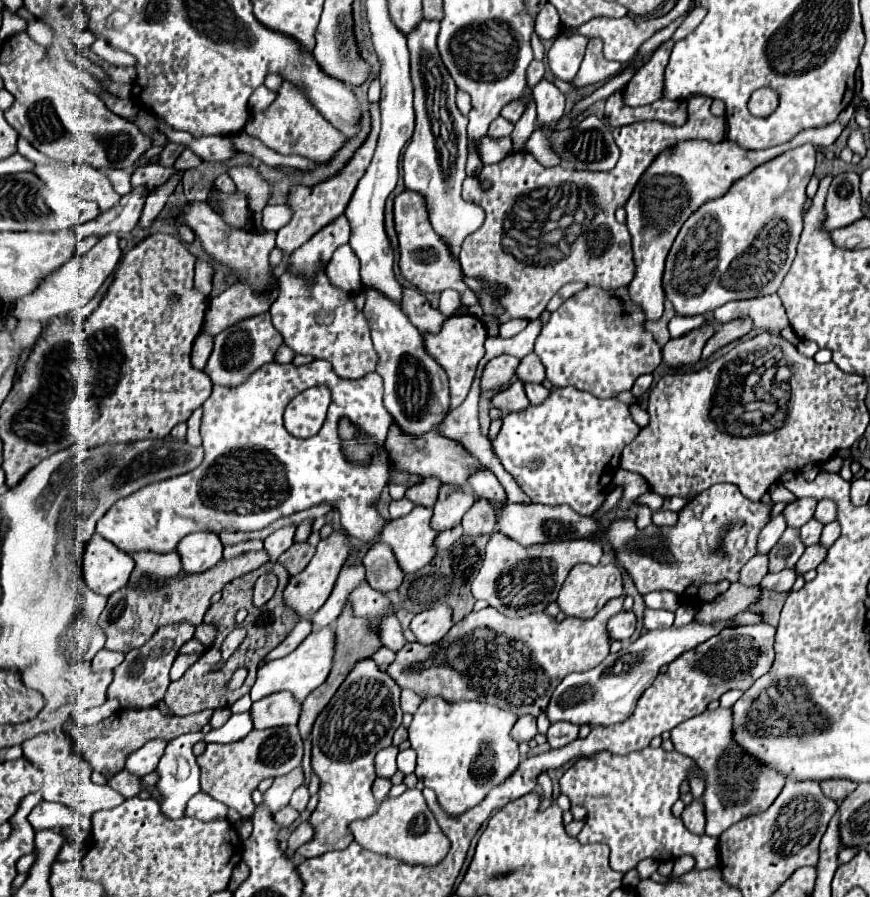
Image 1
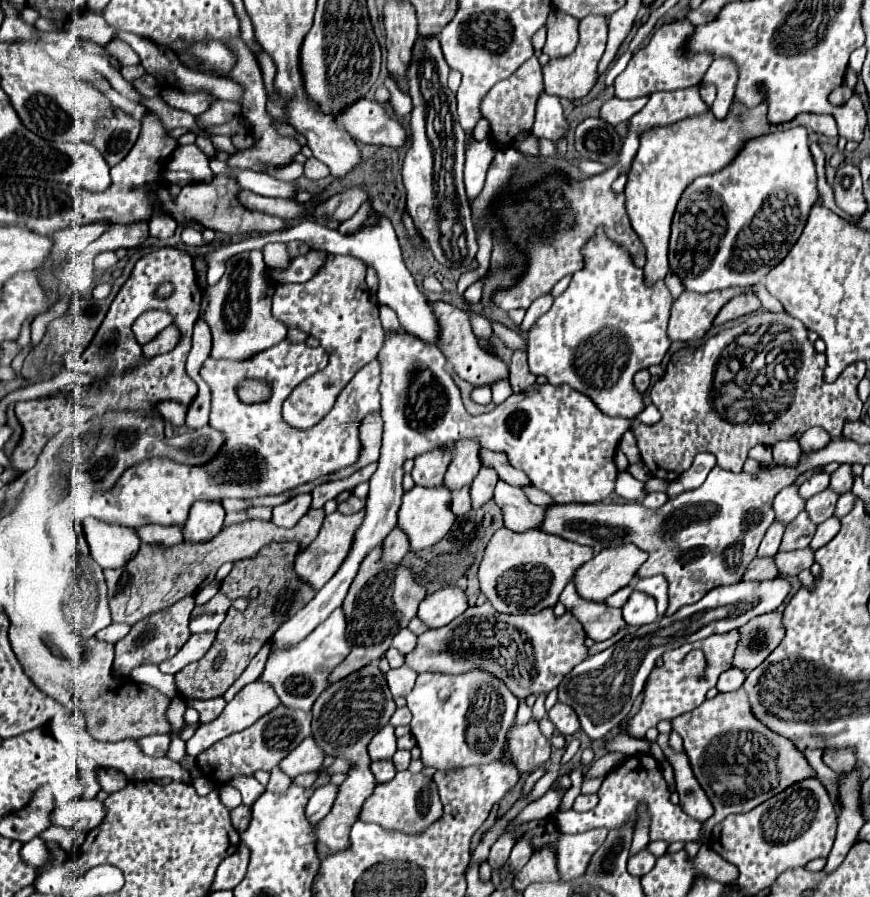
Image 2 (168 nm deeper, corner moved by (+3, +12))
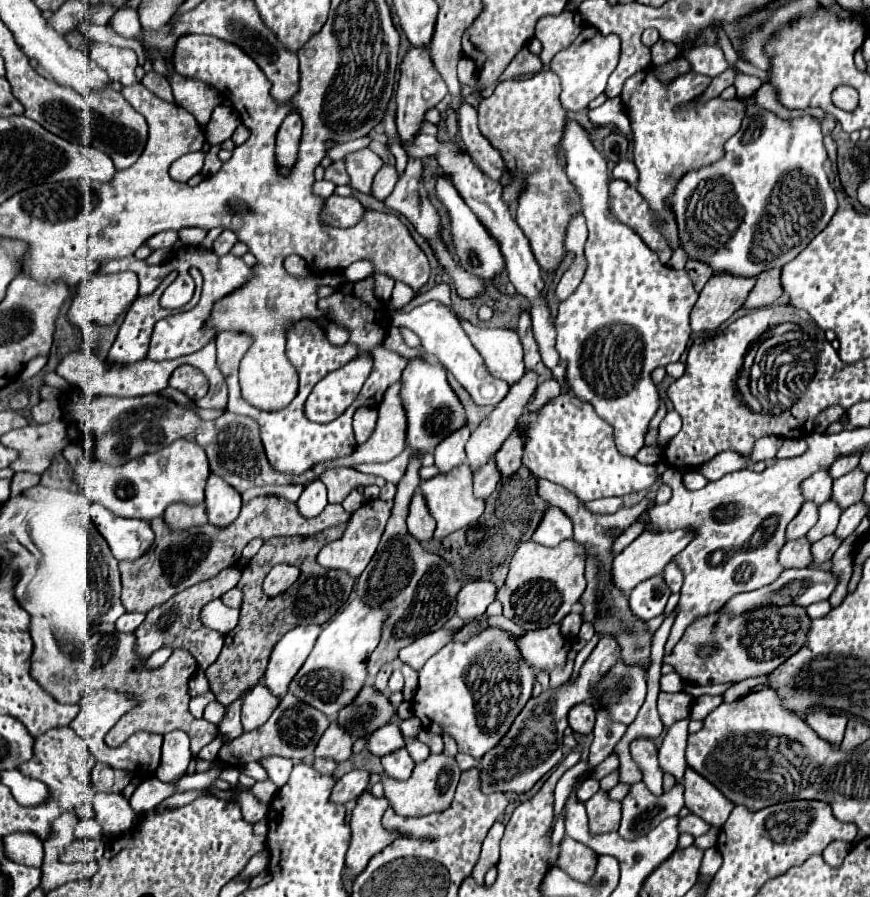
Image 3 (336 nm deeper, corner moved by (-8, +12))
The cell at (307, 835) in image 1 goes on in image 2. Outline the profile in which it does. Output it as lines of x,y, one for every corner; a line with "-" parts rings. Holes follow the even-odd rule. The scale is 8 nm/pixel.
331,783
315,789
315,793
311,795
311,799
305,807
305,817
309,819
309,823
315,825
317,821
321,821
329,813
335,795
337,795
337,785
331,785

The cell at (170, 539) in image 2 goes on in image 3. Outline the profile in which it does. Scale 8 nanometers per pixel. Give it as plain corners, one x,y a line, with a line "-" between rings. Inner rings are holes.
172,503
172,507
164,511
164,521
172,529
188,529
194,525
208,523
208,515
206,515
204,503
192,505
192,507
188,507
186,503

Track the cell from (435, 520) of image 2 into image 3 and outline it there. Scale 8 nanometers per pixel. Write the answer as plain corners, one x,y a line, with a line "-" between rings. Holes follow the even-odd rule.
462,463
462,467
456,467
456,471
450,471
448,475
436,475
428,481
422,481
420,489
426,497
432,517
436,519
436,531
434,531
436,539
448,537
450,533
476,523
478,517
484,513
484,501
472,495
472,471
466,463

